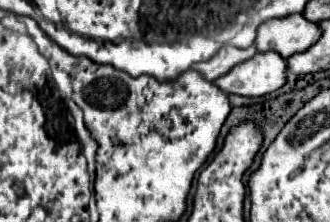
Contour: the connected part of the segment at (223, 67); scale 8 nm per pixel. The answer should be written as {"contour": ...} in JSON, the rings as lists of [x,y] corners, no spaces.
{"contour":[[[224,46],[222,50],[218,50],[218,54],[214,58],[210,58],[210,62],[198,62],[198,66],[194,66],[194,70],[198,70],[206,80],[216,80],[218,76],[226,74],[232,66],[252,58],[256,52],[256,46],[250,48],[234,48],[234,46]]]}

